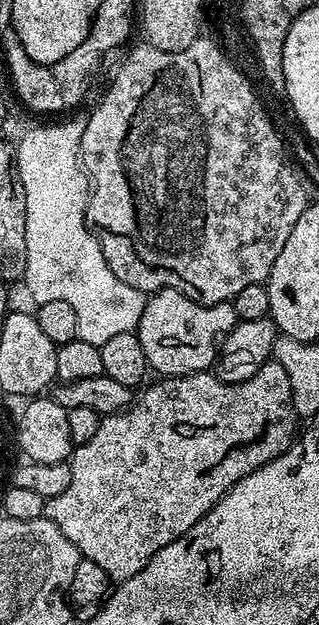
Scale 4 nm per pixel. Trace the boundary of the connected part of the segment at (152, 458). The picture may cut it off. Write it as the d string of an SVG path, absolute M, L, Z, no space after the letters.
M276 361L265 363L263 369L255 373L255 377L247 377L247 381L242 383L225 383L209 371L197 371L194 375L161 377L156 381L158 383L150 382L125 410L104 416L99 429L95 429L95 437L91 437L91 441L74 446L72 456L68 460L71 485L67 485L64 493L59 493L59 497L48 500L45 505L44 518L59 525L59 533L63 533L63 537L67 537L71 545L75 545L82 559L95 561L95 565L99 565L99 569L107 573L110 581L135 577L135 573L142 571L147 561L151 561L151 557L155 557L155 553L163 549L163 545L171 545L171 541L183 537L183 533L192 529L240 479L247 477L247 473L259 469L267 461L283 454L295 442L295 432L298 430L299 416L293 410L291 384L286 370Z

